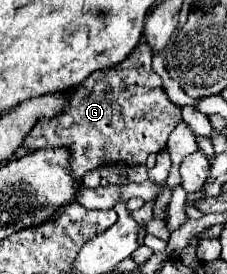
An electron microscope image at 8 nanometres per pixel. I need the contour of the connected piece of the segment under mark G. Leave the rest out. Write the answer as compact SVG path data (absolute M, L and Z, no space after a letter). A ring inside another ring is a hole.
M141 43L119 65L95 71L71 91L69 109L51 121L39 121L25 137L23 147L69 147L77 179L105 163L139 165L147 161L149 153L163 151L169 133L181 123L181 107L167 97L163 79L151 69L151 57L151 47ZM101 73L109 73L107 81L101 81Z

